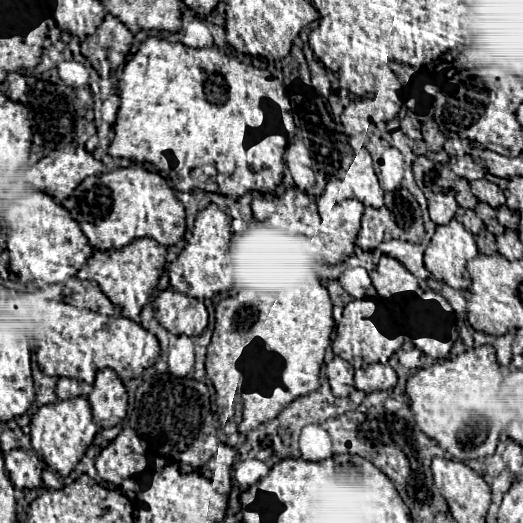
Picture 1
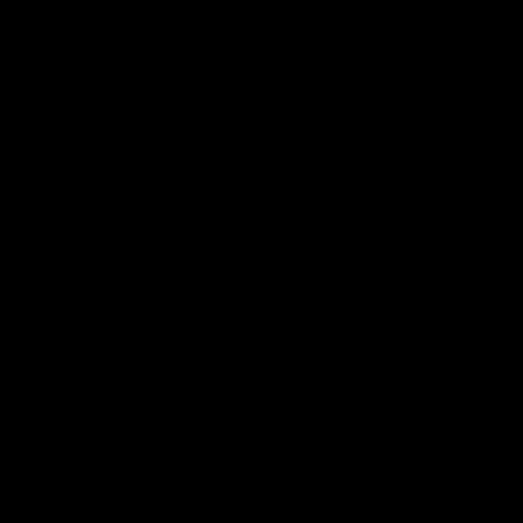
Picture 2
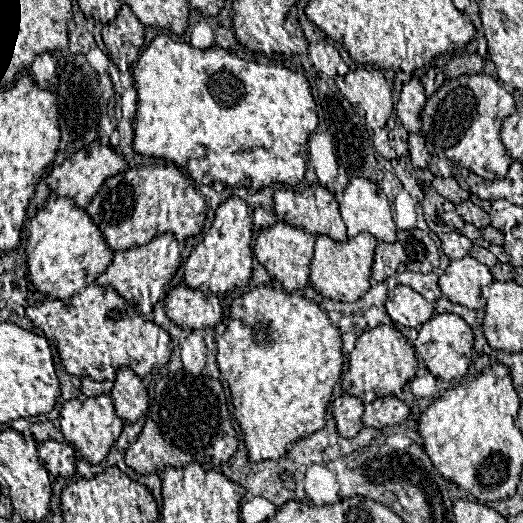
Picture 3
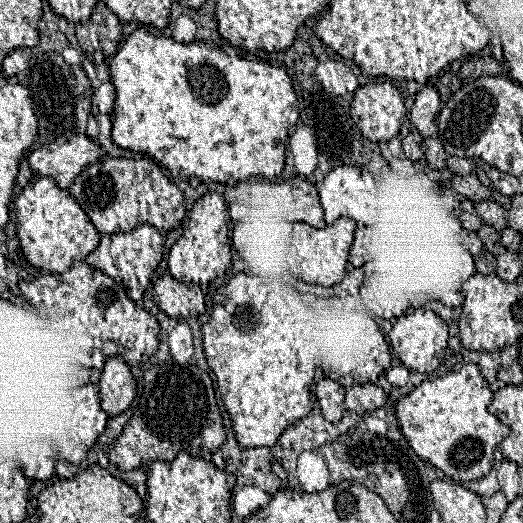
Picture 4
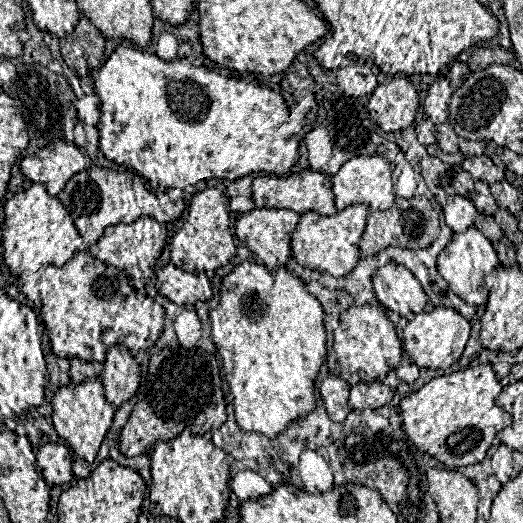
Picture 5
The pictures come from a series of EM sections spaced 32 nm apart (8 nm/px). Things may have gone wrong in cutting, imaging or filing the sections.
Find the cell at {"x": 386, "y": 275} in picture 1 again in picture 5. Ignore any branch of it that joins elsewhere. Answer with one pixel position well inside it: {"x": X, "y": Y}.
{"x": 398, "y": 289}

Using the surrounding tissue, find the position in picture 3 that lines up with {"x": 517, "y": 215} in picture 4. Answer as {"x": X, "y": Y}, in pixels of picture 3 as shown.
{"x": 497, "y": 216}

